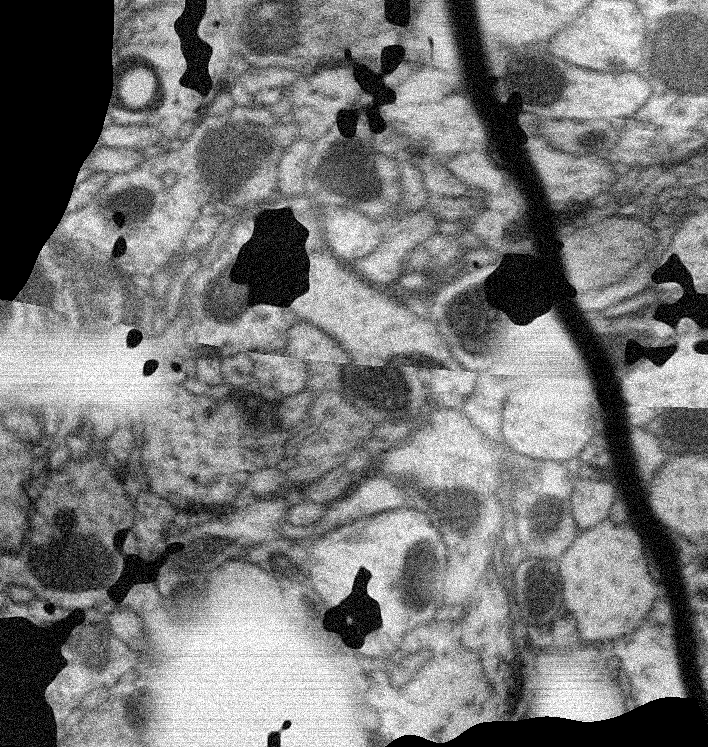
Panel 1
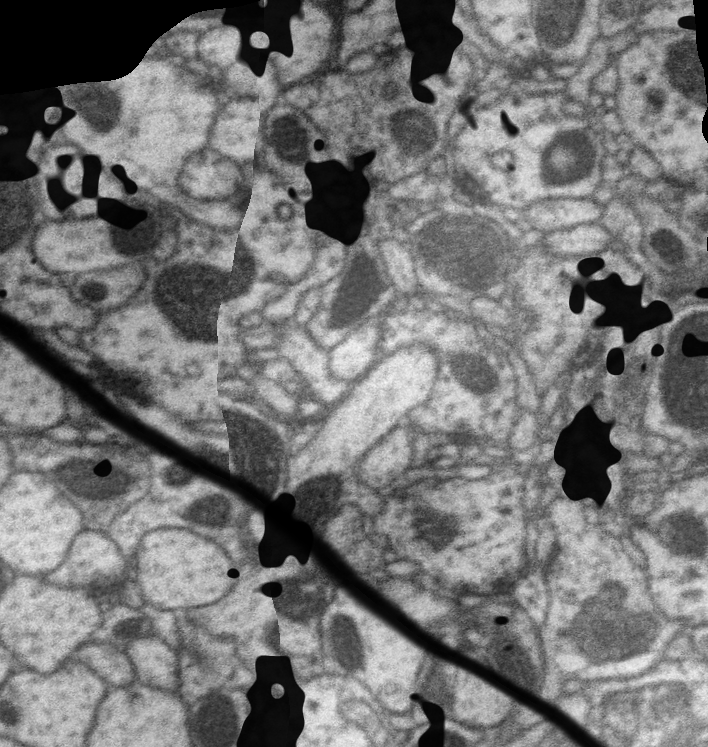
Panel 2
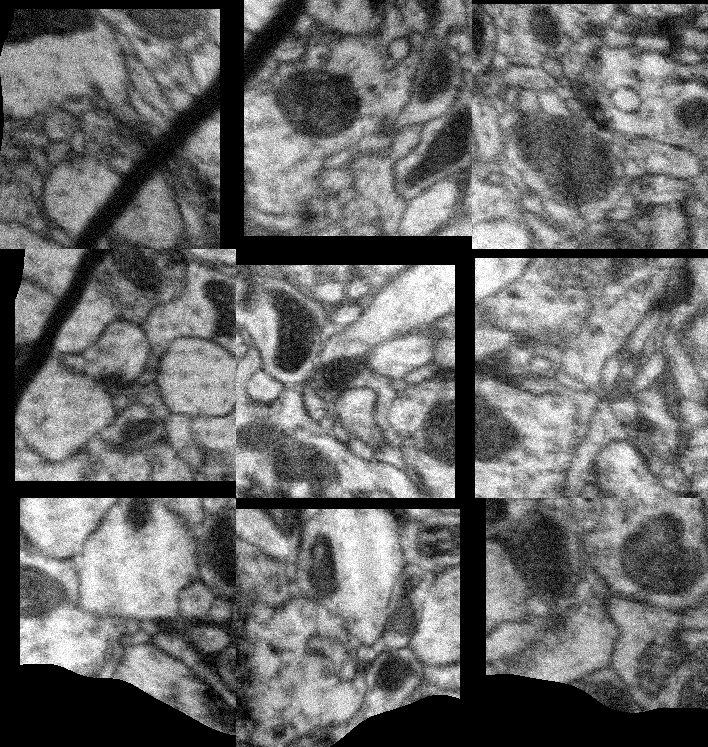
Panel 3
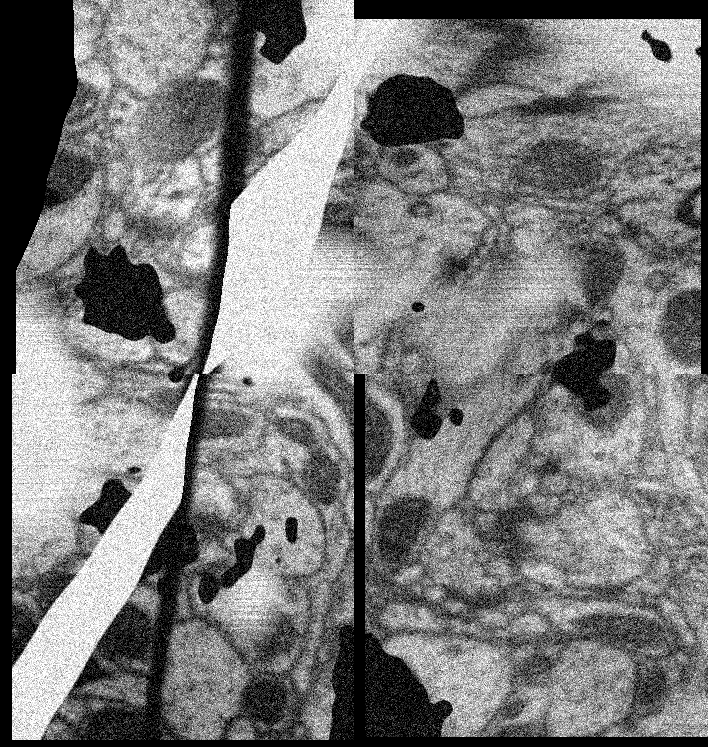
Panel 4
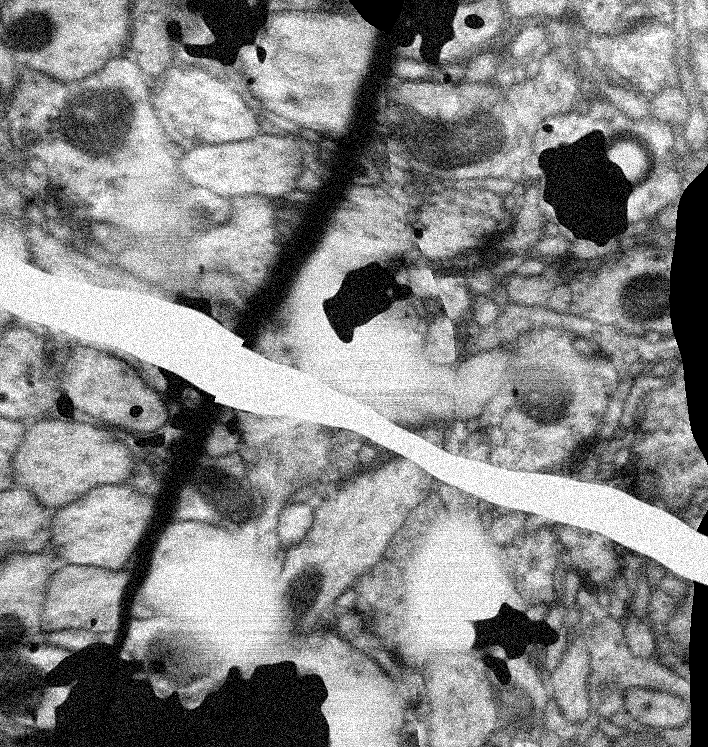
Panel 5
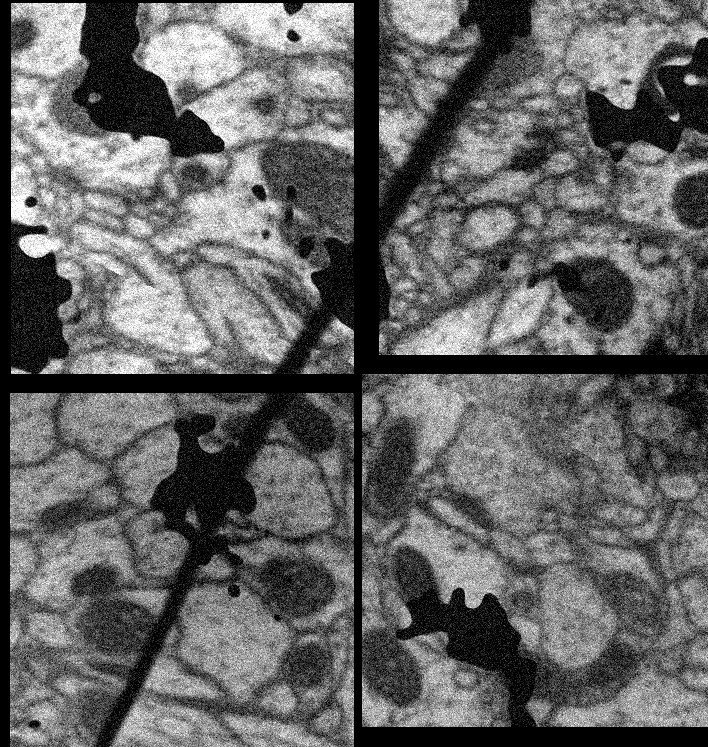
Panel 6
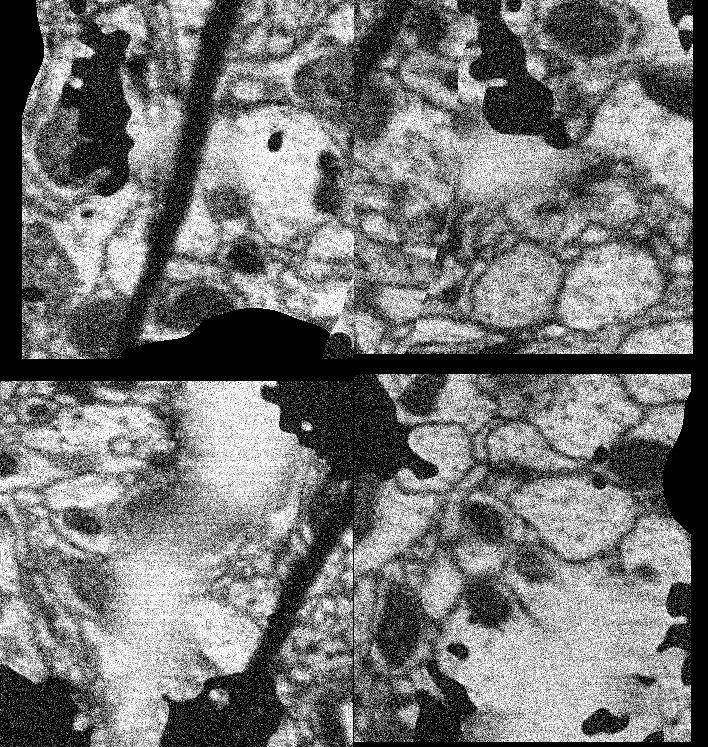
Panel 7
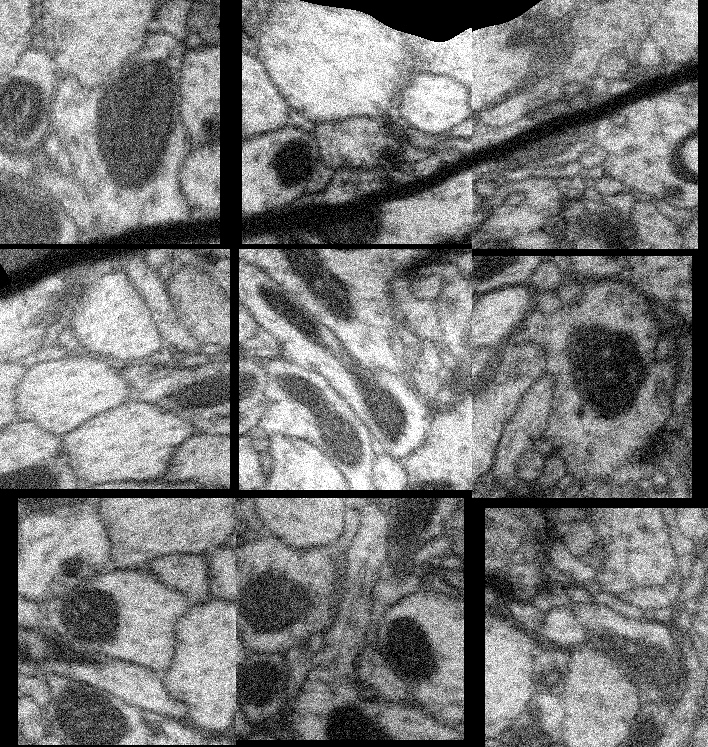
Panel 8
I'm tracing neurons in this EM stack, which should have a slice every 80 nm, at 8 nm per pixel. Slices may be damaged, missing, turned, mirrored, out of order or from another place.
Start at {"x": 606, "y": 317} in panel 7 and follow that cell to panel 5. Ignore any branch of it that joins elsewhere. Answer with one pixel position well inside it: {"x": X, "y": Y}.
{"x": 105, "y": 387}

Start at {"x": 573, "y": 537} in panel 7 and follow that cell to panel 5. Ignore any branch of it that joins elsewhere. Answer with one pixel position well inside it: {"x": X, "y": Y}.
{"x": 80, "y": 598}

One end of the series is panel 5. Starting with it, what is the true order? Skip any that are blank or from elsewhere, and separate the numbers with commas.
5, 6, 8, 4, 1, 2, 3, 7

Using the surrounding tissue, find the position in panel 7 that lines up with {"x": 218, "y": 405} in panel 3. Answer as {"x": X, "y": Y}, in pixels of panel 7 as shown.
{"x": 408, "y": 480}

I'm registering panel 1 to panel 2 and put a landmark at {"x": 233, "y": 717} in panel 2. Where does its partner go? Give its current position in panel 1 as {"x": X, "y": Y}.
{"x": 525, "y": 591}

